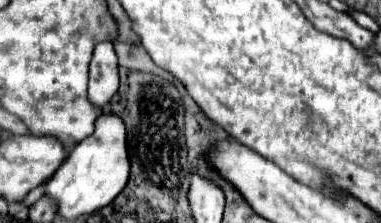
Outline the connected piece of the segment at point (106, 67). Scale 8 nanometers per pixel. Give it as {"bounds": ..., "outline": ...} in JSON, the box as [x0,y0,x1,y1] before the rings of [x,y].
{"bounds":[89,42,119,106],"outline":[[[99,42],[93,50],[89,64],[89,100],[97,106],[105,106],[119,88],[117,54],[113,42]]]}

